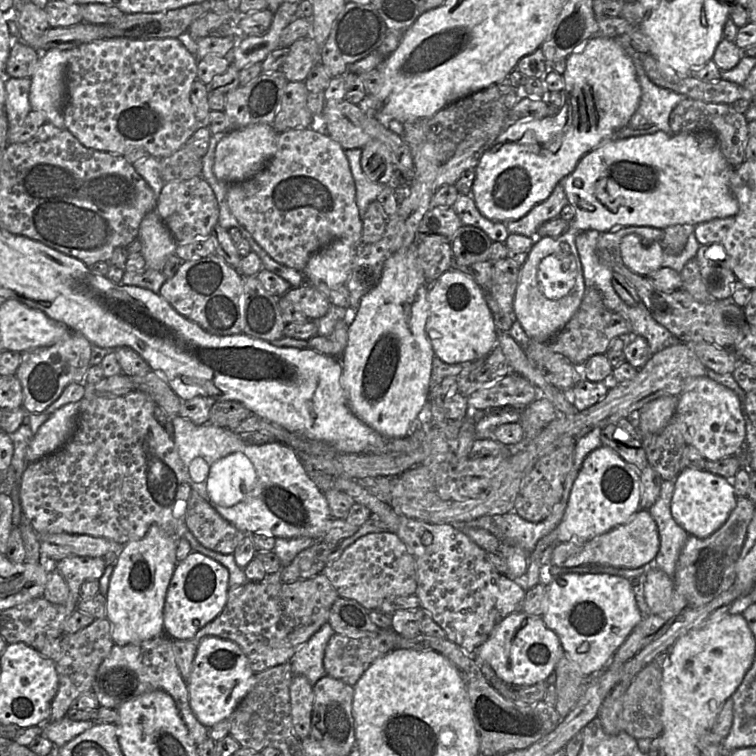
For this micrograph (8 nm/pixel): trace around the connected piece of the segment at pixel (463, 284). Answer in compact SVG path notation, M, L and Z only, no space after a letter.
M450 269L428 291L426 334L435 356L447 364L472 363L486 358L497 346L497 329L486 293L466 273Z

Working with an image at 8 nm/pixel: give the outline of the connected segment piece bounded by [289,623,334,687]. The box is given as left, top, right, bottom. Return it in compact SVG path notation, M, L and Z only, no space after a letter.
M328 623L324 624L296 650L289 661L294 675L305 676L313 687L320 678L327 676L323 657L333 634L331 626Z

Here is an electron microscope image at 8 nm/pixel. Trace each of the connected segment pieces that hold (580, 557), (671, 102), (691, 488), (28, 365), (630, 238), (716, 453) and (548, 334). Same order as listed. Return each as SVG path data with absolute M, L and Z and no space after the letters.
M638 510L628 522L587 541L569 541L557 544L551 554L551 564L558 567L604 565L617 568L639 568L654 565L659 551L658 528L649 510Z
M632 47L636 56L630 56L636 69L636 74L641 87L639 106L629 122L616 131L610 140L622 140L629 137L653 134L663 131L672 132L669 117L672 110L680 104L686 95L677 93L653 83L643 68L639 52Z
M691 467L683 469L674 480L671 514L688 535L704 539L714 533L728 519L736 506L731 480L706 470Z
M65 329L64 336L50 346L21 353L16 372L23 393L22 407L27 413L42 413L71 383L83 383L90 367L92 344L80 332Z
M628 234L621 240L620 253L625 266L641 276L648 276L662 267L661 242Z
M708 376L694 379L677 397L674 421L686 444L693 446L706 460L737 456L745 449L746 426L738 396Z
M565 233L559 237L534 239L535 244L520 268L514 297L514 315L532 342L550 342L570 321L584 298L586 286L575 239L577 234Z

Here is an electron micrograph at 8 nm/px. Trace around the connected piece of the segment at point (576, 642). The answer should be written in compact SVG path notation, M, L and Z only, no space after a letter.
M568 573L554 577L546 586L542 621L558 637L565 655L574 662L583 675L598 674L611 660L636 625L643 619L636 603L635 588L631 579L607 573Z

